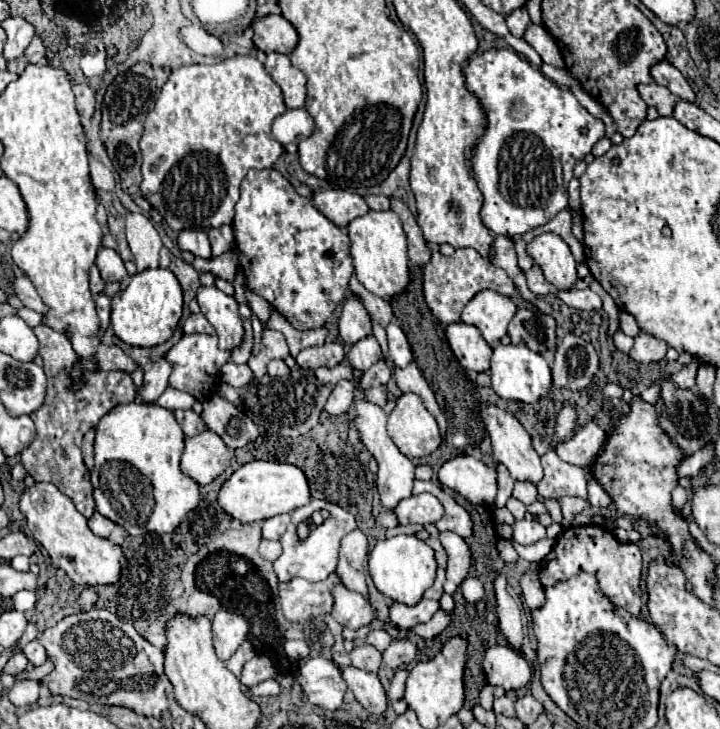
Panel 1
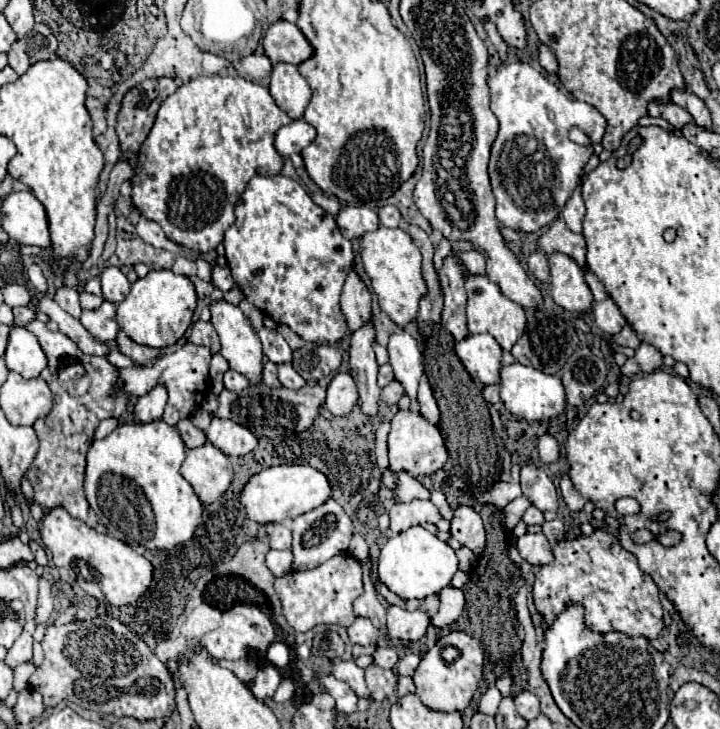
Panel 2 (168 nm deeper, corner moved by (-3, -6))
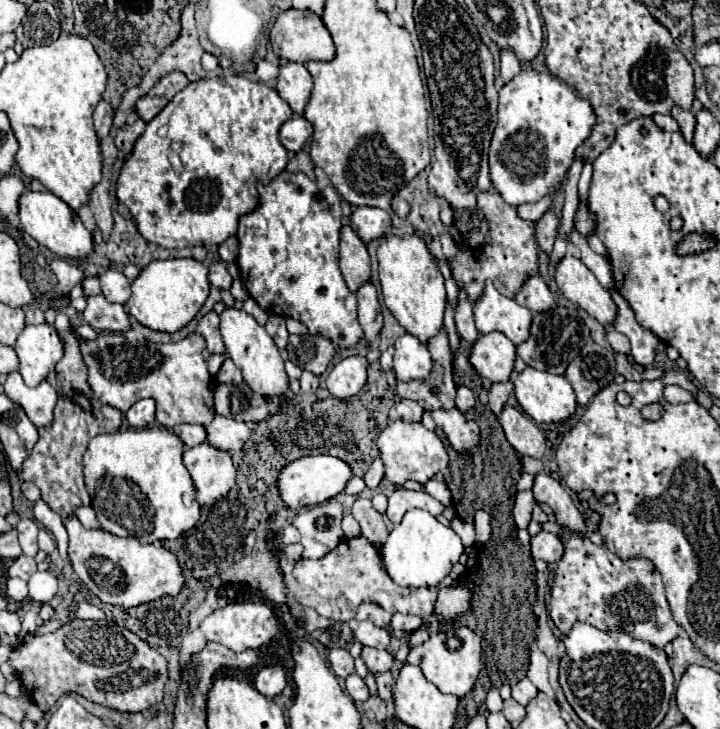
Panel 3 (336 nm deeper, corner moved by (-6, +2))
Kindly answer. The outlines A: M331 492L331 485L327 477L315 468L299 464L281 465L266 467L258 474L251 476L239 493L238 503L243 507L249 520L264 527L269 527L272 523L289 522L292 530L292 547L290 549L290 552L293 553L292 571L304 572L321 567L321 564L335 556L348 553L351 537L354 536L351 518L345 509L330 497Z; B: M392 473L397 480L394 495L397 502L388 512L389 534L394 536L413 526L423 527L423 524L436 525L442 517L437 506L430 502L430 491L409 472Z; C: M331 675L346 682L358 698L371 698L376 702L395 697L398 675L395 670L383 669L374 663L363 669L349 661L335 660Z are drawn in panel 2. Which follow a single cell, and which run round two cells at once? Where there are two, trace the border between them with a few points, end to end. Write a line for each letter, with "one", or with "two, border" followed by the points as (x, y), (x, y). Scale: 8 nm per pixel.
A: two, border (329, 496), (323, 503), (297, 515), (289, 522)
B: two, border (429, 499), (415, 498), (407, 502), (397, 501)
C: two, border (364, 669), (365, 685), (370, 691), (370, 696)

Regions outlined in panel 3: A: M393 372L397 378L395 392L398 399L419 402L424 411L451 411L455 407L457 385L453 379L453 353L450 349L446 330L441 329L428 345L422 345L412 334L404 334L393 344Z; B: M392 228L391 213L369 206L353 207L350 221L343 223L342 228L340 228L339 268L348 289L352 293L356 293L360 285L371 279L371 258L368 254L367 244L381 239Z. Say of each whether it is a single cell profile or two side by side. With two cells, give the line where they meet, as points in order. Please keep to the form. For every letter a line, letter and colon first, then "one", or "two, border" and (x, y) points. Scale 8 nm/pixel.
A: two, border (427, 345), (432, 362), (432, 367), (427, 376), (411, 381), (397, 381)
B: two, border (348, 222), (351, 229), (366, 244)

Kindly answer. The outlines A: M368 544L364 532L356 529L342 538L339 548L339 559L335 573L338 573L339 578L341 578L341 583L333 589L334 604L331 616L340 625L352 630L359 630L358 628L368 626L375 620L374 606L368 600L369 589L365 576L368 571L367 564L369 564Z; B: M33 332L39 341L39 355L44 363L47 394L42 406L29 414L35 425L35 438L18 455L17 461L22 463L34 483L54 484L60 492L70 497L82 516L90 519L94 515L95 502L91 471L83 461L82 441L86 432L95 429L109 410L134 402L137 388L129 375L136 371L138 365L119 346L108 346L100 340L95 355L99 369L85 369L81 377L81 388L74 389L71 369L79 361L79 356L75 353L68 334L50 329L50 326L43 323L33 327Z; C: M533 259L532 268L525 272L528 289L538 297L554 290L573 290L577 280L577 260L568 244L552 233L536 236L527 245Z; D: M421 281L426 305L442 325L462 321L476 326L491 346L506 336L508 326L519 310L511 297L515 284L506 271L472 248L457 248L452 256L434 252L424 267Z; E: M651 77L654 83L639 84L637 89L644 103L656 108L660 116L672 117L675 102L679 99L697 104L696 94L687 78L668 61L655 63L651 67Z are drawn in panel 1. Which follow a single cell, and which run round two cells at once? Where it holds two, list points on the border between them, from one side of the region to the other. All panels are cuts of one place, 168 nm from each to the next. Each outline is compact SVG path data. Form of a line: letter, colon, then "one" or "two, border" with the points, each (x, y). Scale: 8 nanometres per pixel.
A: two, border (341, 583), (349, 589), (357, 591), (367, 599)
B: two, border (98, 369), (121, 369), (128, 375)
C: two, border (533, 263), (539, 267), (552, 289)
D: two, border (510, 296), (499, 293), (491, 288), (480, 289), (463, 306), (460, 314), (461, 320)
E: two, border (654, 83), (664, 85), (679, 98)

